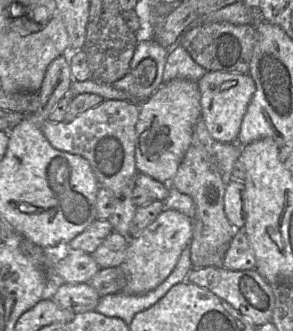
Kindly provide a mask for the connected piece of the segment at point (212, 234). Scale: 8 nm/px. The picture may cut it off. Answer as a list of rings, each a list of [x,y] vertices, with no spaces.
[[[202,118],[196,123],[191,144],[178,168],[176,175],[168,184],[181,193],[189,195],[195,203],[193,236],[190,241],[193,268],[223,266],[223,259],[235,234],[224,211],[224,195],[232,179],[234,163],[241,155],[238,143],[223,143],[215,140],[209,133]]]

